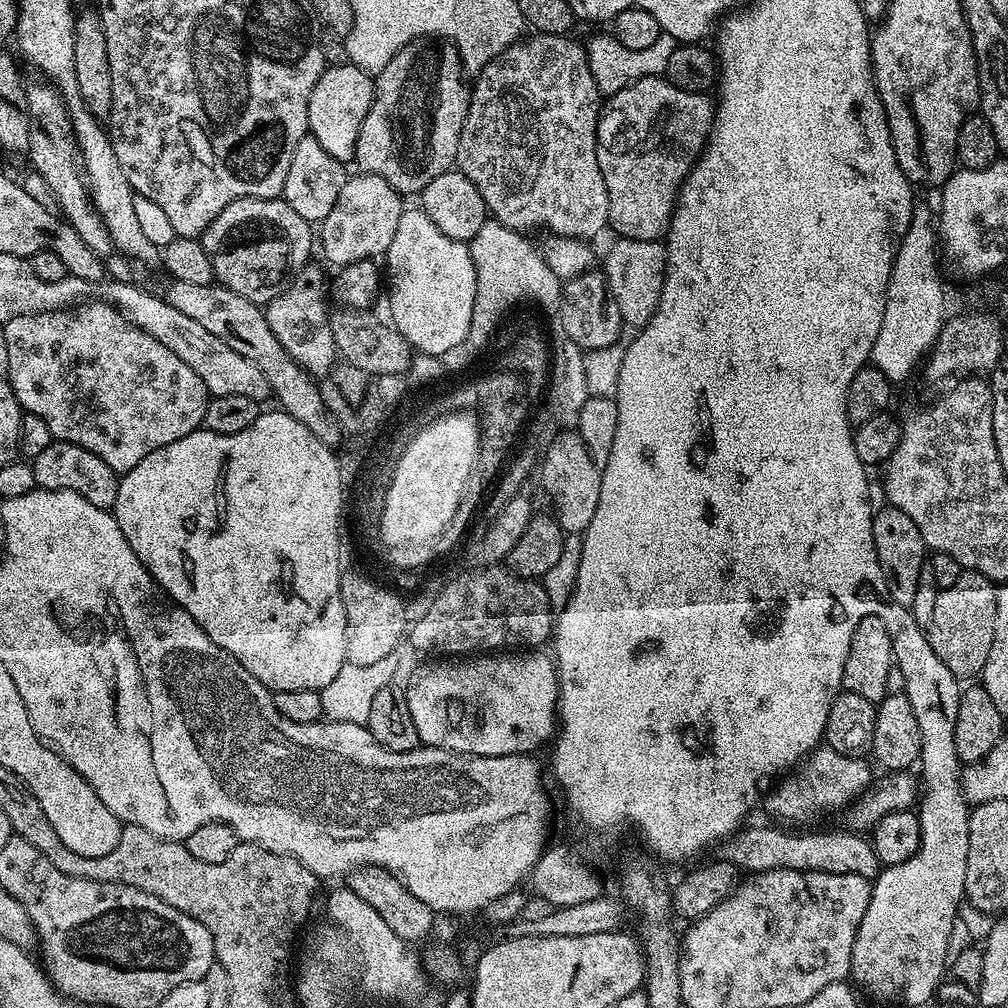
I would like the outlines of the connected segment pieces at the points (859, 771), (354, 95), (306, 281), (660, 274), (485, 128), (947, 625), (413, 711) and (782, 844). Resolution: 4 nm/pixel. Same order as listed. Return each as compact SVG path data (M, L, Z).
M817 746L800 760L795 771L788 774L793 776L785 775L785 780L765 800L763 797L762 808L764 804L770 815L781 816L784 820L808 820L819 812L840 808L844 803L847 805L873 783L873 765L866 761L859 756L838 754L838 750L827 746Z
M345 62L325 67L318 82L314 82L314 90L310 94L308 132L318 138L318 143L333 158L345 162L355 161L358 134L362 130L362 122L366 122L366 114L375 96L373 77L357 64Z
M309 262L302 266L302 270L296 272L295 278L273 300L268 301L264 308L264 317L278 342L294 358L300 366L310 373L313 378L323 378L337 363L338 353L332 322L330 319L330 307L324 301L326 298L326 282L324 286L324 272L315 262Z
M613 239L604 256L602 271L608 279L608 294L621 321L638 329L645 328L662 298L668 249L660 240Z
M532 34L532 37L521 38L515 44L511 44L504 52L498 53L486 67L479 69L480 76L470 88L468 97L468 113L466 122L462 126L462 134L458 142L458 154L455 167L474 186L478 186L478 194L486 202L491 219L512 228L516 232L531 233L531 228L549 228L556 238L569 240L591 241L600 231L608 228L608 195L606 194L606 182L602 182L602 170L598 170L598 154L596 153L596 121L600 119L602 107L602 93L596 85L594 74L591 72L590 62L585 45L571 40L571 35L555 36L554 34Z
M961 571L958 582L954 586L937 591L934 598L934 611L926 626L930 646L934 646L934 654L946 662L946 670L950 670L957 678L964 676L979 677L986 666L986 658L990 654L990 646L994 646L994 618L996 617L997 585L982 573L976 571Z
M524 650L519 654L480 654L475 659L437 660L440 660L437 664L418 669L412 681L406 684L410 714L414 718L421 745L465 752L468 756L505 756L535 753L535 748L553 739L558 728L560 681L549 653L547 656L544 650Z
M741 827L727 838L719 841L719 859L729 860L737 870L745 873L765 872L774 868L794 868L803 872L830 872L836 874L858 874L868 881L873 881L882 871L878 854L872 848L871 839L859 831L852 832L800 832L795 836L792 832L783 832L780 828L748 828Z

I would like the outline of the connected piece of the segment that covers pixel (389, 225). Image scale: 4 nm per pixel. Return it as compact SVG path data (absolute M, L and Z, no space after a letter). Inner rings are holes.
M349 175L346 186L342 186L342 194L338 194L338 202L334 202L334 210L319 221L319 251L321 248L325 258L335 266L383 257L394 239L394 230L398 230L398 218L402 218L406 207L405 201L400 200L403 200L401 193L395 192L386 178Z

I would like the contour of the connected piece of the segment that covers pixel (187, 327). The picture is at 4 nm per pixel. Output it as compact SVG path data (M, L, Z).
M120 280L114 281L113 284L108 283L97 283L95 295L115 304L132 323L146 330L146 334L158 338L158 342L162 342L166 350L174 350L174 354L178 354L178 358L182 358L182 362L186 362L186 366L190 366L190 370L194 370L194 374L202 378L212 396L243 394L244 397L254 398L257 402L269 399L270 389L266 378L262 370L258 370L258 366L250 362L250 358L242 358L238 350L230 350L230 346L226 346L222 338L214 338L214 334L198 326L194 318L186 318L186 314L174 310L174 306L170 306L167 299L160 297L159 300L158 297L143 292L136 284L123 284Z

